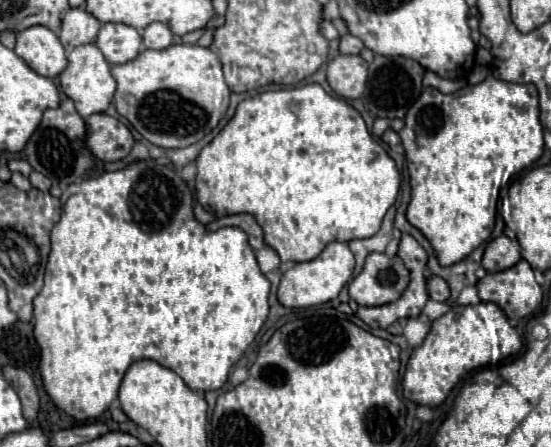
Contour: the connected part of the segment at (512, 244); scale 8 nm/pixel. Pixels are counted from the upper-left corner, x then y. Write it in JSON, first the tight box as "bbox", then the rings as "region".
{"bbox":[482,235,522,273],"region":[[[500,235],[500,237],[496,237],[488,243],[488,247],[484,251],[484,257],[482,257],[482,267],[488,273],[496,273],[496,271],[510,269],[520,259],[522,259],[522,255],[520,255],[518,241],[508,239],[506,235]]]}

